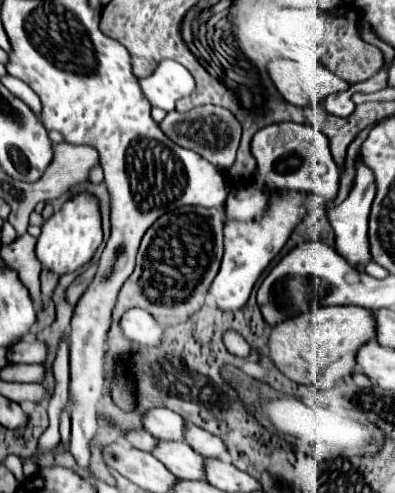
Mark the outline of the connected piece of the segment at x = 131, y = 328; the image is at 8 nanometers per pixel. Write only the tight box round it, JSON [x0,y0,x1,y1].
[122,309,164,347]

